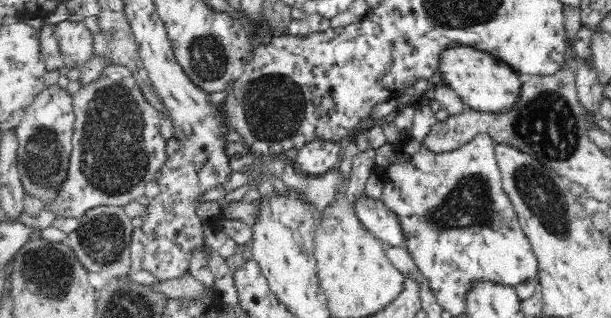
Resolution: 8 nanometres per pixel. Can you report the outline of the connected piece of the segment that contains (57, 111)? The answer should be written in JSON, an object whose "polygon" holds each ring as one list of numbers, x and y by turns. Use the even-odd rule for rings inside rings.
{"polygon":[[57,84,50,85,24,110,24,116,16,127,19,173,24,192,40,197,45,203,49,203,55,197,57,188,68,170,69,154,73,147,72,128,76,122,71,102,72,96,66,89]]}

